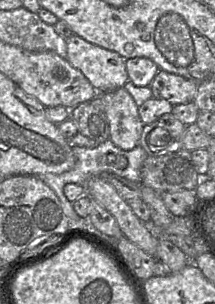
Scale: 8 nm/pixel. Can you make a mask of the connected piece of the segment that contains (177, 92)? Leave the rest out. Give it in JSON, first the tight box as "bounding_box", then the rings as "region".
{"bounding_box":[149,69,198,106],"region":[[[159,69],[149,86],[153,98],[165,99],[174,106],[194,101],[198,82]]]}

